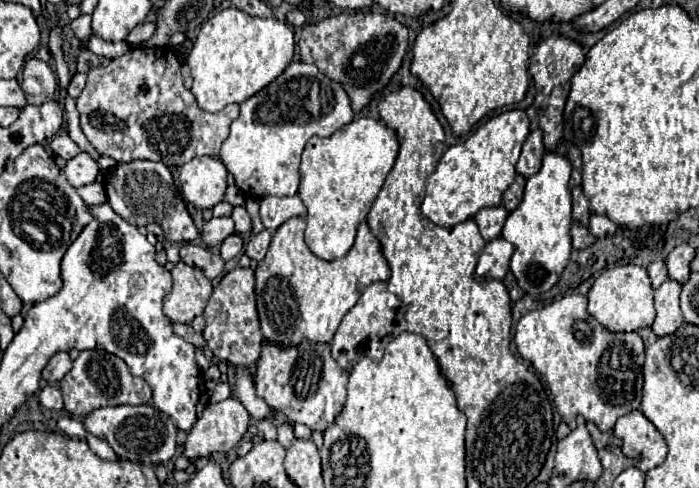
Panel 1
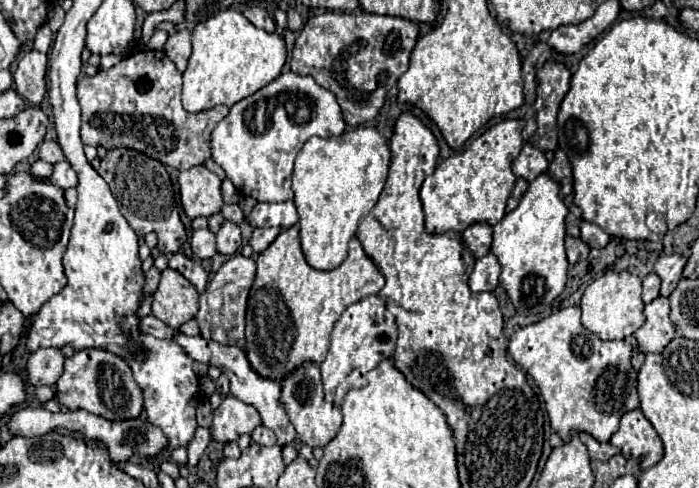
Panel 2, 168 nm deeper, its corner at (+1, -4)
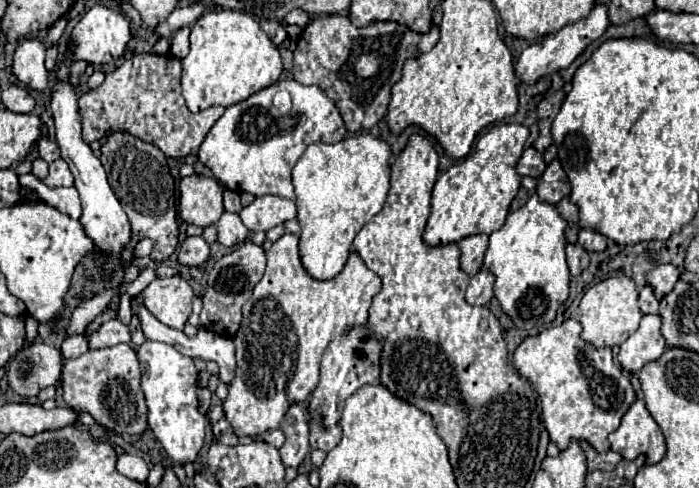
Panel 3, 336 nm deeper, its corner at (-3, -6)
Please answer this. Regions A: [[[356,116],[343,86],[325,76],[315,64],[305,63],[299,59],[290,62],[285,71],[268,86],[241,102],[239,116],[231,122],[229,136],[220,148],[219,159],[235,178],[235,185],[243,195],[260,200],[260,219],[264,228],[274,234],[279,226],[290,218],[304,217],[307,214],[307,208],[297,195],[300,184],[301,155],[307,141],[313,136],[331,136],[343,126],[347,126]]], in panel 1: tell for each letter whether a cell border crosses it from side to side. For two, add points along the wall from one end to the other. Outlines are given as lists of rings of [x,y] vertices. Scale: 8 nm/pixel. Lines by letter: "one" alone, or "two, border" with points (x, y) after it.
A: two, border (296, 195), (265, 195), (259, 199)

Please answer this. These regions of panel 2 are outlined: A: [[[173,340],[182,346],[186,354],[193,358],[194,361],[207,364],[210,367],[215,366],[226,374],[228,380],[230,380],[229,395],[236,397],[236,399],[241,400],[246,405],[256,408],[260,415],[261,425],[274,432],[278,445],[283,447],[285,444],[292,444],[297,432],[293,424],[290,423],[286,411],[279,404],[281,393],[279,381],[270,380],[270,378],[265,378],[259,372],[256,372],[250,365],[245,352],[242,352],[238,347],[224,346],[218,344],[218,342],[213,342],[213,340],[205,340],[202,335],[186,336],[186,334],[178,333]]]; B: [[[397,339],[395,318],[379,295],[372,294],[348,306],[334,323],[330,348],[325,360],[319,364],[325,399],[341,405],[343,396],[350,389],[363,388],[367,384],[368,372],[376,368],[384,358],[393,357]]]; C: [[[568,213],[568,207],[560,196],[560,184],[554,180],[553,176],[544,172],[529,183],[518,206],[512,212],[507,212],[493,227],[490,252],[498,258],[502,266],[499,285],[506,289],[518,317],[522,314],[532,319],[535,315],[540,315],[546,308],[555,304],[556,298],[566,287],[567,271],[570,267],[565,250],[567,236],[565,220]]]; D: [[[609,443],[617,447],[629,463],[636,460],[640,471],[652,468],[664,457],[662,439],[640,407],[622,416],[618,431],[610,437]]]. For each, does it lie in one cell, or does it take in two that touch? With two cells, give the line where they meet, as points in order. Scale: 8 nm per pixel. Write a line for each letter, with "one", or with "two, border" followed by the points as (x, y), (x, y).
A: one
B: one
C: one
D: one

